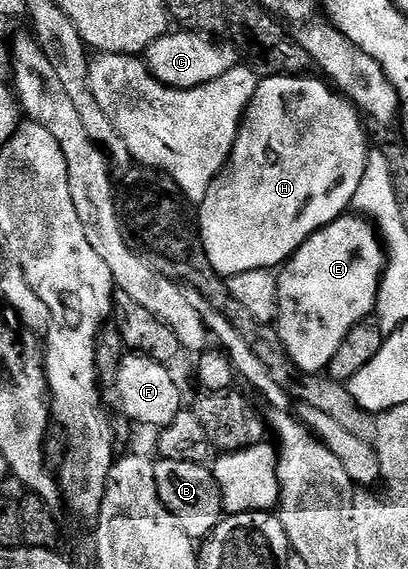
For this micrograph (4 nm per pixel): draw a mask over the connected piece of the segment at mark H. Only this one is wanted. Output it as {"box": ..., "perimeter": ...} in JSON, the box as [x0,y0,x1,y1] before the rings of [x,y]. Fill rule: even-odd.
{"box":[198,75,370,277],"perimeter":[[[279,75],[269,79],[261,78],[256,85],[256,92],[244,117],[240,120],[240,128],[232,146],[232,155],[224,164],[223,171],[216,176],[210,185],[206,197],[198,204],[198,222],[200,224],[200,240],[206,249],[206,257],[210,257],[210,265],[221,275],[227,277],[238,273],[250,273],[254,269],[276,269],[288,262],[292,254],[308,240],[315,231],[320,231],[334,220],[341,218],[352,207],[352,198],[358,191],[358,181],[362,181],[362,173],[366,169],[370,140],[365,131],[365,120],[351,99],[340,91],[333,89],[323,78],[308,79],[304,75]]]}

